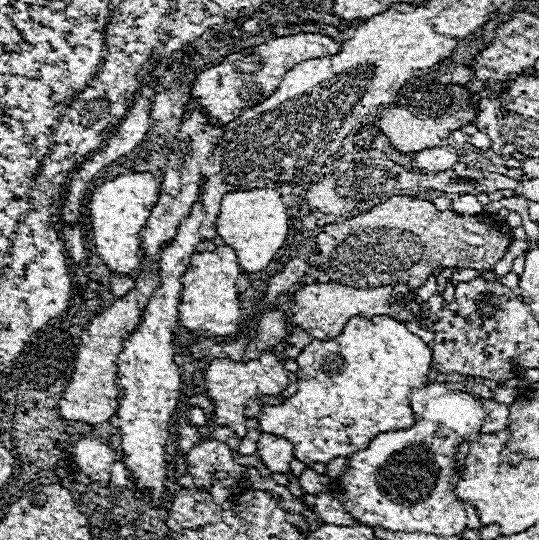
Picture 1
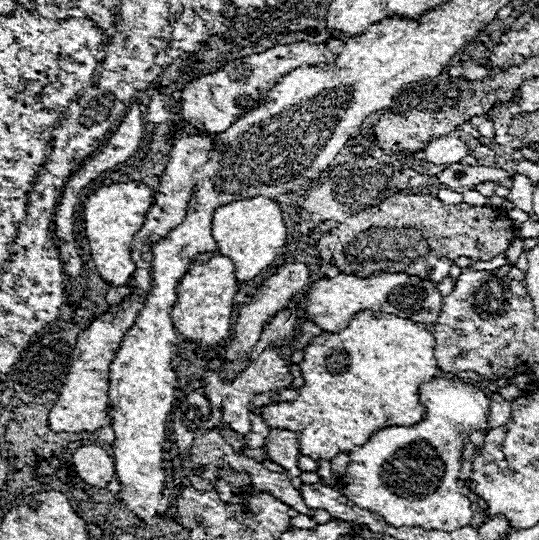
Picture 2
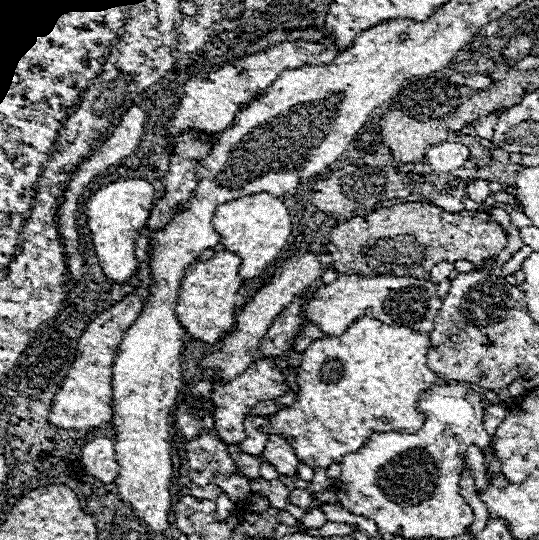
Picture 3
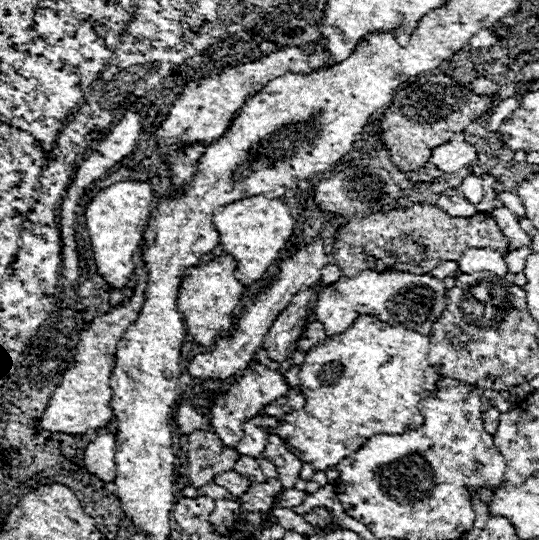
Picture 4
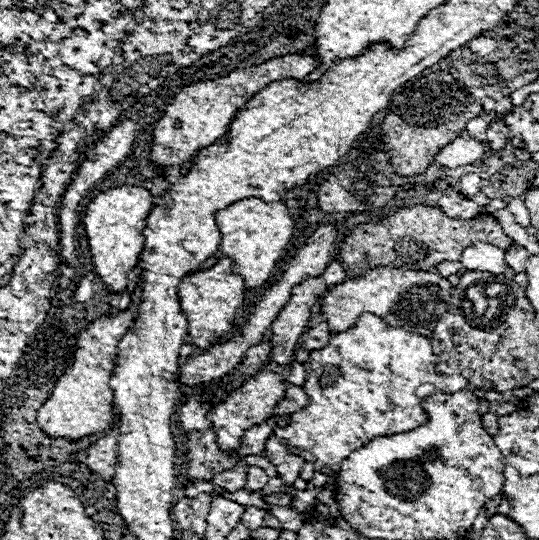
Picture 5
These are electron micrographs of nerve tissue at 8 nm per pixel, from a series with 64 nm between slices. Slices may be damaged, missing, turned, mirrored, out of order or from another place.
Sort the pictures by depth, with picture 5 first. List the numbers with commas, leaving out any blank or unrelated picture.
5, 4, 3, 2, 1

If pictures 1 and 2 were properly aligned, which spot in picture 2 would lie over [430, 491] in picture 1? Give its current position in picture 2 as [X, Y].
[434, 485]

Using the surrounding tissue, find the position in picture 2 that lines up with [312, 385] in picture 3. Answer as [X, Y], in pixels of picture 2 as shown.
[316, 379]

